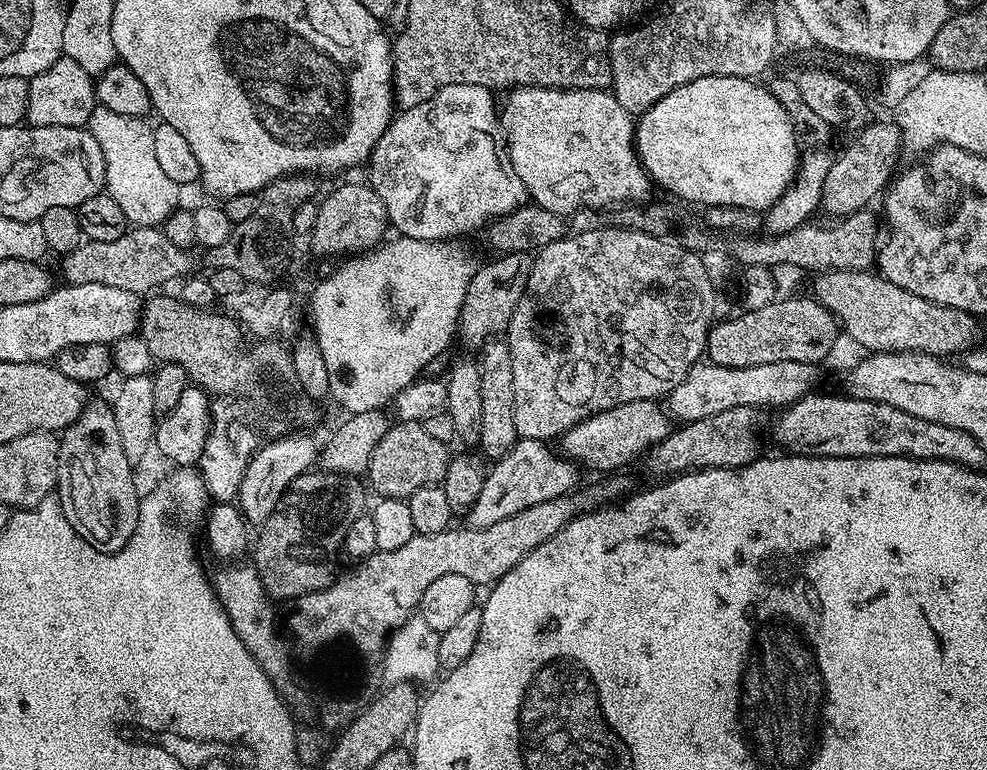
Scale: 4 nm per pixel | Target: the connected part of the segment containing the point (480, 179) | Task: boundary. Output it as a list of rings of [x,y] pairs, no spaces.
[[[446,86],[426,102],[403,109],[388,125],[367,161],[367,179],[378,198],[382,198],[382,206],[386,206],[389,225],[393,229],[397,228],[395,231],[399,235],[448,242],[475,228],[483,229],[493,220],[510,214],[525,203],[523,184],[506,167],[501,153],[500,156],[496,153],[496,136],[498,140],[502,125],[498,115],[498,100],[492,96],[495,96],[493,89],[482,86]]]

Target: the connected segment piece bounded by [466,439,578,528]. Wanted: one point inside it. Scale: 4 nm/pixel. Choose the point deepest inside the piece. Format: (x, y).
(529, 473)

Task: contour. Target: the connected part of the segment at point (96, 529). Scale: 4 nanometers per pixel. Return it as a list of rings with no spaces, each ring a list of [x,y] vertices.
[[[89,402],[78,419],[64,429],[59,442],[60,465],[55,491],[70,526],[74,526],[79,536],[100,552],[121,552],[138,526],[142,496],[136,493],[136,480],[132,477],[134,464],[122,450],[122,437],[118,434],[118,422],[114,422],[111,407],[107,403]]]

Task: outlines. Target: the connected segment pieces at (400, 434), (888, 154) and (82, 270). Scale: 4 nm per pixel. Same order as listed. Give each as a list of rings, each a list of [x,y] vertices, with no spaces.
[[[414,420],[396,422],[389,427],[382,442],[374,446],[374,454],[370,454],[366,480],[369,480],[367,483],[370,488],[372,483],[377,497],[407,500],[414,494],[414,490],[422,490],[422,486],[440,484],[447,472],[449,459],[449,445],[438,442],[438,438],[428,433],[423,423]]]
[[[870,122],[859,129],[856,136],[848,144],[848,149],[841,156],[837,155],[830,166],[830,174],[826,174],[826,183],[822,186],[820,207],[828,211],[832,218],[849,216],[855,212],[863,212],[869,207],[872,199],[879,197],[889,187],[890,181],[897,175],[896,163],[902,153],[900,127],[894,122],[876,124]]]
[[[129,227],[127,232],[122,234],[122,238],[114,238],[114,242],[98,242],[97,240],[85,239],[79,246],[77,246],[72,252],[63,253],[62,259],[64,260],[60,264],[60,272],[64,275],[62,278],[64,284],[85,284],[86,282],[102,282],[102,286],[115,286],[118,290],[130,290],[137,294],[152,294],[160,288],[163,284],[168,284],[171,280],[179,281],[181,278],[187,277],[189,273],[193,271],[192,268],[192,256],[193,253],[189,249],[182,246],[174,246],[173,242],[170,242],[170,238],[159,227]]]

